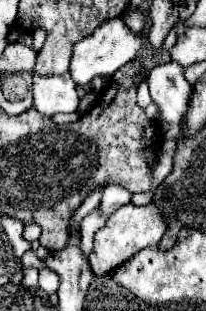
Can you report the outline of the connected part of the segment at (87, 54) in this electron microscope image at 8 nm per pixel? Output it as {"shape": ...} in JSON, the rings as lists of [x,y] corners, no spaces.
{"shape":[[[120,17],[116,19],[108,19],[104,21],[100,27],[94,29],[92,35],[84,37],[82,41],[78,41],[72,49],[72,61],[70,61],[70,75],[74,79],[76,85],[88,85],[92,81],[92,77],[110,77],[114,75],[122,65],[126,65],[128,61],[134,59],[134,55],[146,45],[146,37],[128,31],[128,27],[124,25],[124,21]]]}

